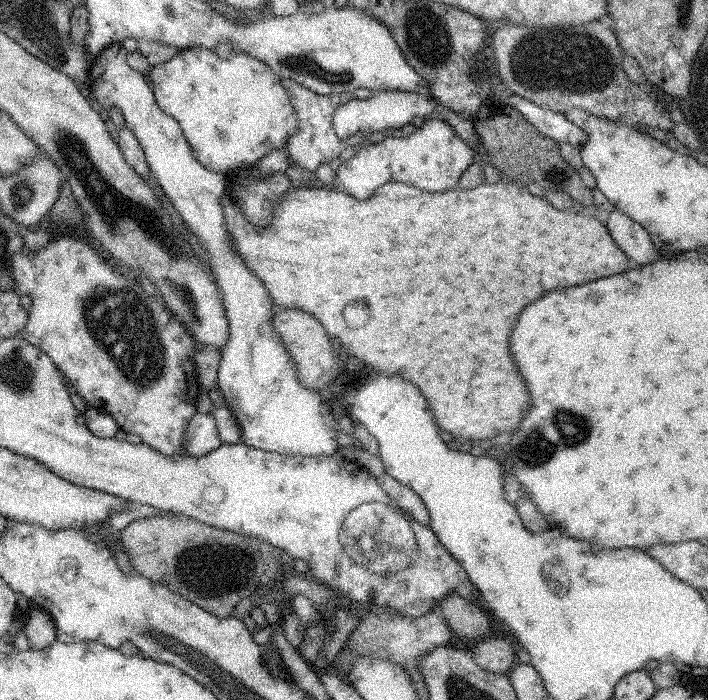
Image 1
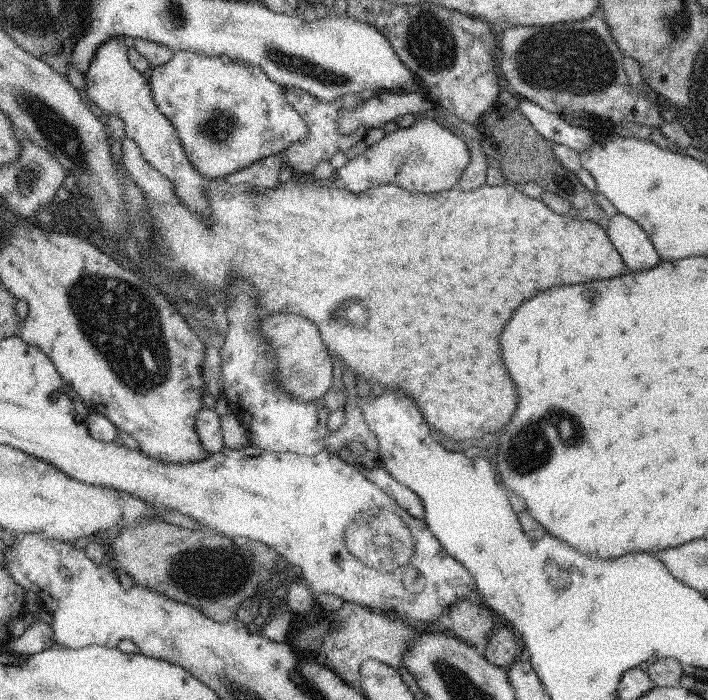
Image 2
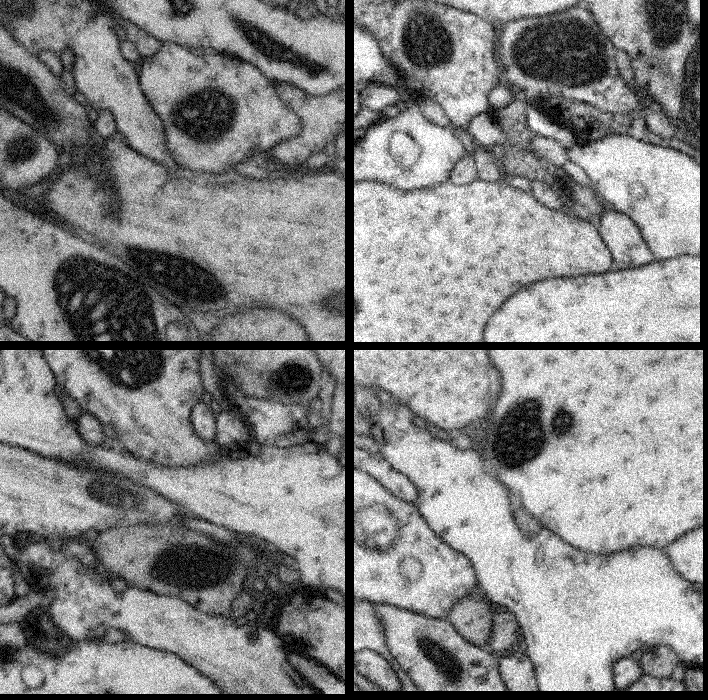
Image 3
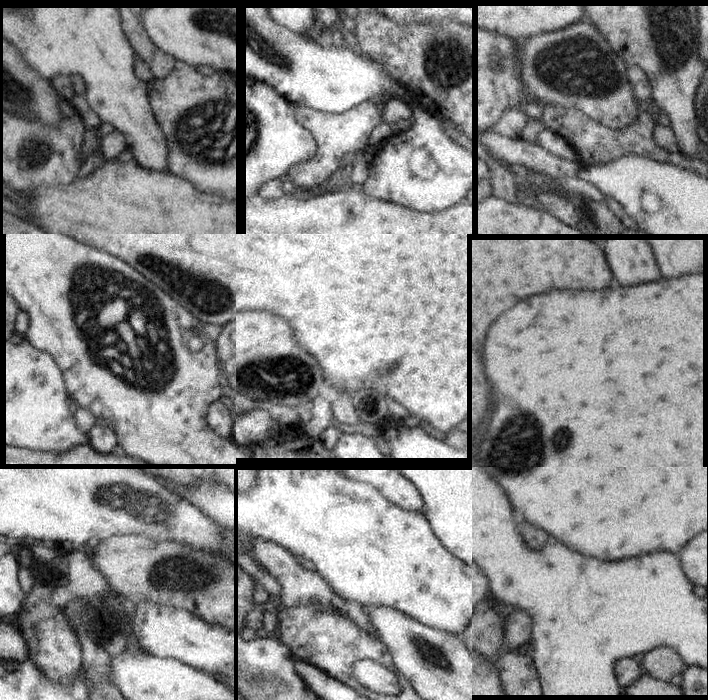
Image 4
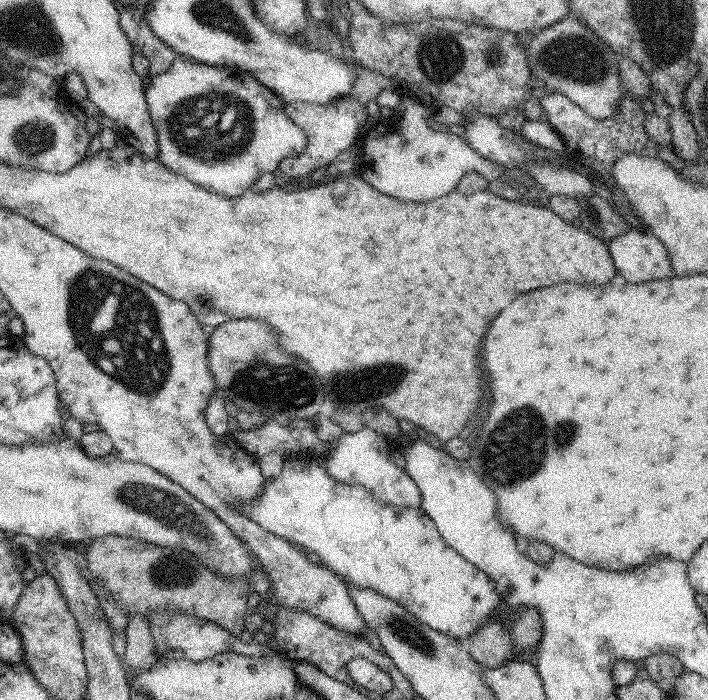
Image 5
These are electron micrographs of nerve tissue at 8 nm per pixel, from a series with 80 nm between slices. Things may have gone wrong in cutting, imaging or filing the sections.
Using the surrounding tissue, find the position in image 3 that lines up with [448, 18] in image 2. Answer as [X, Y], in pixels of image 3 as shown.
[440, 10]

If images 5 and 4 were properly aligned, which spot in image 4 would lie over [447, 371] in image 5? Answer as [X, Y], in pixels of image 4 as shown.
[442, 361]

